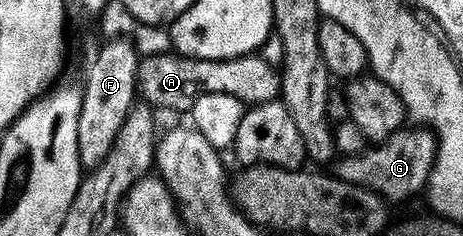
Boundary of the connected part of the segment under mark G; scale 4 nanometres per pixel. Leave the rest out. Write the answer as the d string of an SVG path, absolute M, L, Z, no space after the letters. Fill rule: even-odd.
M401 128L388 139L366 148L361 154L341 157L334 167L336 177L355 186L361 186L379 194L389 203L395 204L411 194L416 194L428 185L428 177L436 159L436 135L428 128Z

